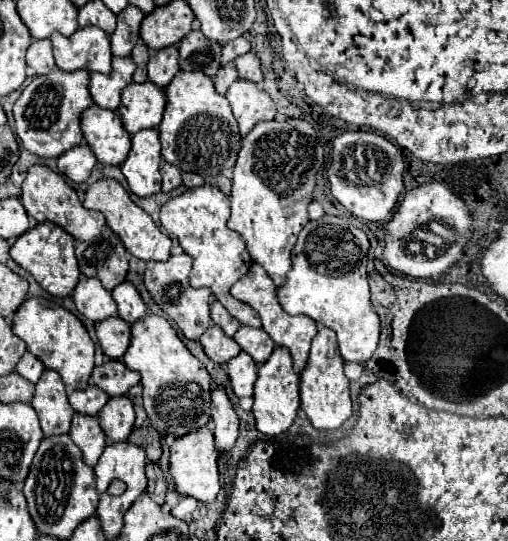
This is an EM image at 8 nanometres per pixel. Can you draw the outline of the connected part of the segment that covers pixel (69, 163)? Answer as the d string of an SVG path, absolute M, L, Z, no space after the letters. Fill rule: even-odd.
M75 146L57 158L59 172L77 184L89 178L93 166L95 166L95 156L91 154L91 148L87 146Z

